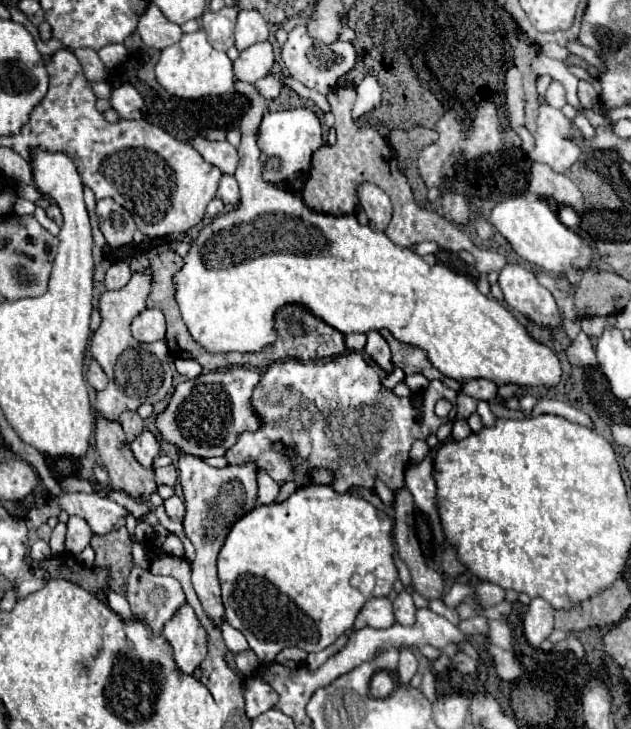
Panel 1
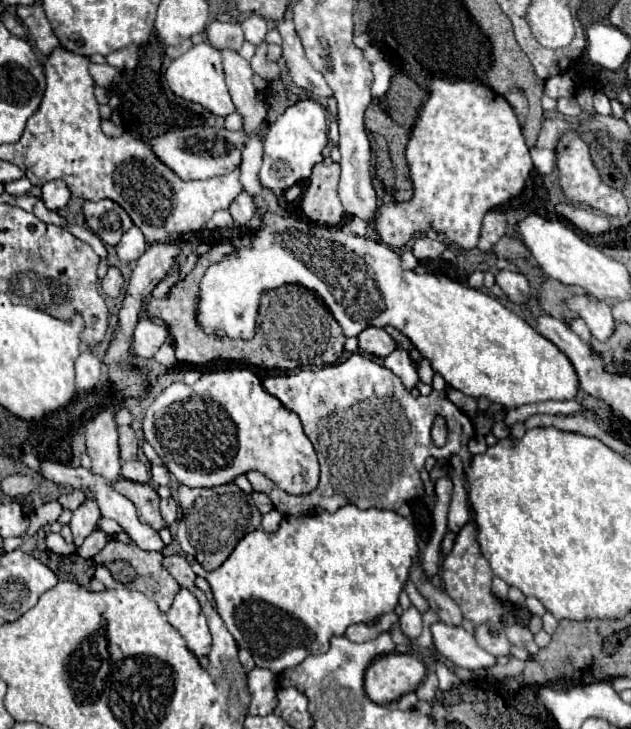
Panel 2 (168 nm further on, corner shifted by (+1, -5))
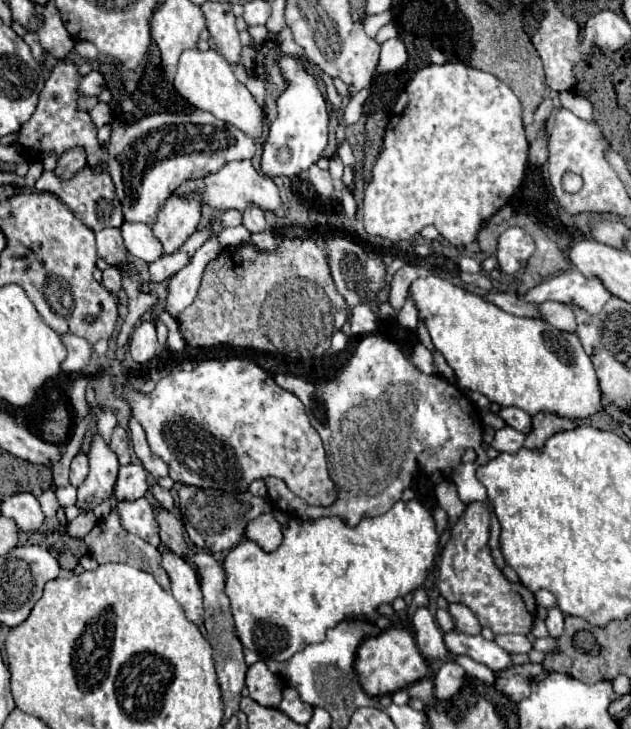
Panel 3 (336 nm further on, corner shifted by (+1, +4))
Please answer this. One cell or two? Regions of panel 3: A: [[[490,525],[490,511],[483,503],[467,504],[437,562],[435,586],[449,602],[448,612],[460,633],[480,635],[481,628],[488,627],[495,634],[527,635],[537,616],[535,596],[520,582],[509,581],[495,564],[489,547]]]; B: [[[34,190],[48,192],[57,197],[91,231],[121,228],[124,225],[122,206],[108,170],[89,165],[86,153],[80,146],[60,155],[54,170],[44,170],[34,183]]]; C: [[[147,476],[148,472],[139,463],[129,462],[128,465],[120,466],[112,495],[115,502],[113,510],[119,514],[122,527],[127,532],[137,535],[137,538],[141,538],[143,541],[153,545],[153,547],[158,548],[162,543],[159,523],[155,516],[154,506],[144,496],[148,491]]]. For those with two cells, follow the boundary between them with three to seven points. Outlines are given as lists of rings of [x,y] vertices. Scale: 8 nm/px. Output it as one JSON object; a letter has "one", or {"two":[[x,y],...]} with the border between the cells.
{"A":{"two":[[449,604],[451,602],[464,604],[482,626]]},"B":{"two":[[88,164],[69,178],[57,175],[54,170]]},"C":{"two":[[144,496],[134,500],[118,500],[115,503]]}}

